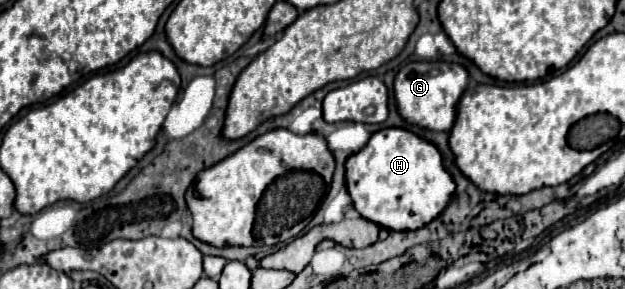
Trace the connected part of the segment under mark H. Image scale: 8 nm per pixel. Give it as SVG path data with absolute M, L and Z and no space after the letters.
M403 128L379 130L359 152L351 154L345 162L345 182L355 210L387 230L423 228L443 212L455 192L439 150Z

